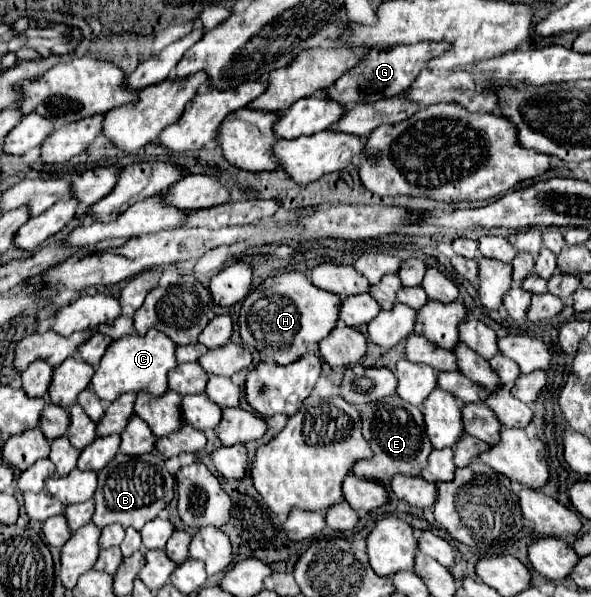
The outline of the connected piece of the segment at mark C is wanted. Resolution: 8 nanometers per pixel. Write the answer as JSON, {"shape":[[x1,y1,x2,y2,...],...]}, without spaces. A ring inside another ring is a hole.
{"shape":[[150,329,144,337,142,335,128,335,122,339,116,339,108,345,104,357,100,359,90,389,106,403,114,401,122,393,136,393,136,391,146,391,154,397,160,397,166,389,166,373,176,367,176,357,174,357,174,343,168,339,164,333,158,329]]}

